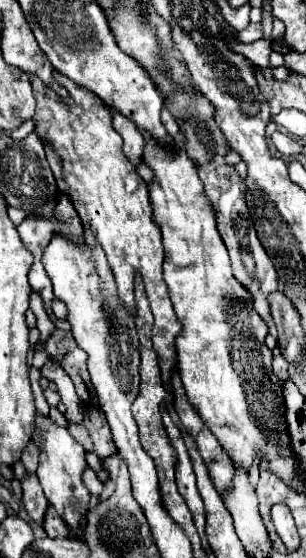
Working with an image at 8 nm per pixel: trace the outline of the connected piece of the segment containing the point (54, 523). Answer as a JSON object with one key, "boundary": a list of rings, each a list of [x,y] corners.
{"boundary":[[[48,506],[46,516],[44,516],[44,530],[50,538],[64,538],[68,536],[68,528],[64,526],[64,522],[60,520],[60,516],[56,514],[56,510],[52,510],[52,506]]]}

